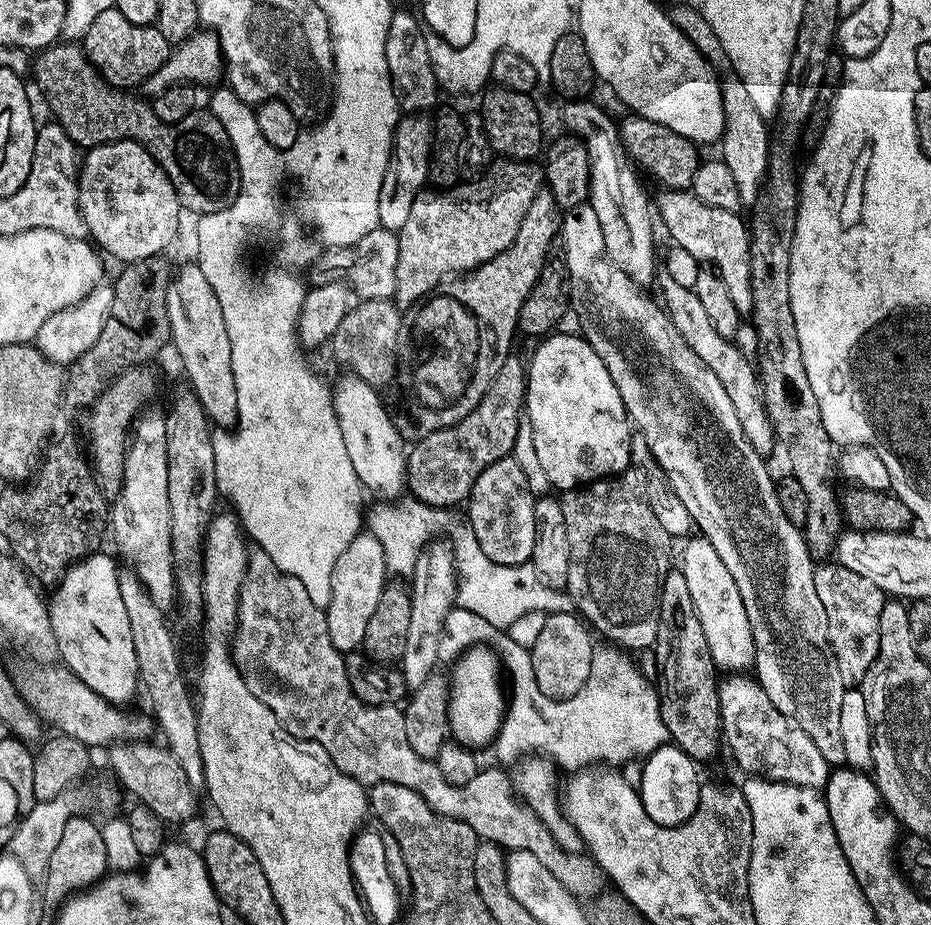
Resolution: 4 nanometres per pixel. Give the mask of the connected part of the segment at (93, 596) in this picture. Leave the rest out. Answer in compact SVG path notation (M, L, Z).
M105 554L88 556L72 565L56 585L52 598L47 601L50 623L57 639L57 650L63 667L68 668L94 694L106 698L117 706L127 705L127 700L141 687L140 667L134 654L134 634L130 630L130 618L126 614L126 602L122 602L122 590L118 590L120 572L116 564Z

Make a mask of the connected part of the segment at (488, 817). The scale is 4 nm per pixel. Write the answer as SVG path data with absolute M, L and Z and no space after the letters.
M253 547L248 553L248 565L241 582L240 597L237 602L237 622L231 638L231 655L234 666L241 675L247 689L258 701L273 711L283 726L292 736L300 740L313 740L350 778L365 786L394 782L414 790L440 816L466 822L470 830L484 842L496 844L508 852L526 850L542 862L546 869L554 874L558 882L581 902L587 902L600 892L604 883L603 875L595 860L587 855L565 851L550 834L548 827L537 818L531 808L516 795L509 773L500 768L480 770L464 786L454 786L442 778L435 760L420 758L406 742L403 729L403 711L397 705L363 704L350 688L350 681L344 665L345 653L336 651L334 642L330 642L330 630L325 609L319 608L306 594L306 587L298 578L283 573L271 561L266 550Z

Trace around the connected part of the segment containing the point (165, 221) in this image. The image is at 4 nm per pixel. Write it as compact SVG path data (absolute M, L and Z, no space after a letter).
M133 140L100 144L83 153L78 202L84 225L88 227L88 236L105 253L108 251L114 259L124 264L133 264L142 258L161 255L165 251L163 248L171 246L172 239L175 238L176 231L180 228L182 209L170 178L166 178L162 166L158 166L155 158L141 144Z

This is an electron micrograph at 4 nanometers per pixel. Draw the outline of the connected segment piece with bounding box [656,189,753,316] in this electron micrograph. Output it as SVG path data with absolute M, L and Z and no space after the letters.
M663 189L658 198L656 212L669 236L689 255L695 263L713 264L726 284L734 308L741 316L751 313L753 292L750 286L751 233L739 213L706 206L687 189Z

